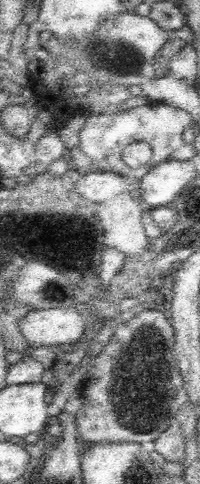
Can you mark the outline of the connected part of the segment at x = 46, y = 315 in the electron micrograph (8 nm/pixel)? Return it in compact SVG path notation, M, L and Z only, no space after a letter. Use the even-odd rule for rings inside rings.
M74 307L30 310L19 321L22 337L34 347L76 343L84 332L85 320Z

